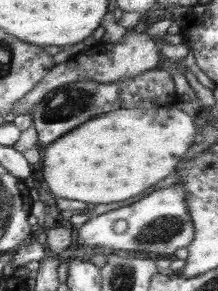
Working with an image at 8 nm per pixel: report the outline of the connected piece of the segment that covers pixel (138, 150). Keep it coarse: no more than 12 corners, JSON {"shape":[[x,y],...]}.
{"shape":[[120,108],[41,149],[56,199],[123,202],[175,176],[198,119]]}

